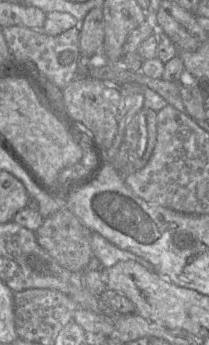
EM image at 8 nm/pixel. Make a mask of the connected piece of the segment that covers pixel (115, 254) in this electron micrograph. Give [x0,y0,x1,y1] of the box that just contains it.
[91,232,155,272]

